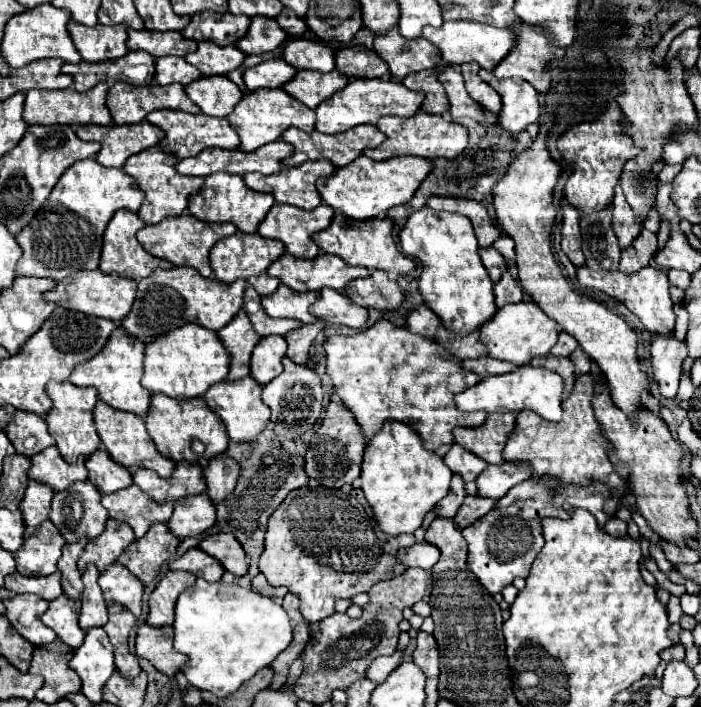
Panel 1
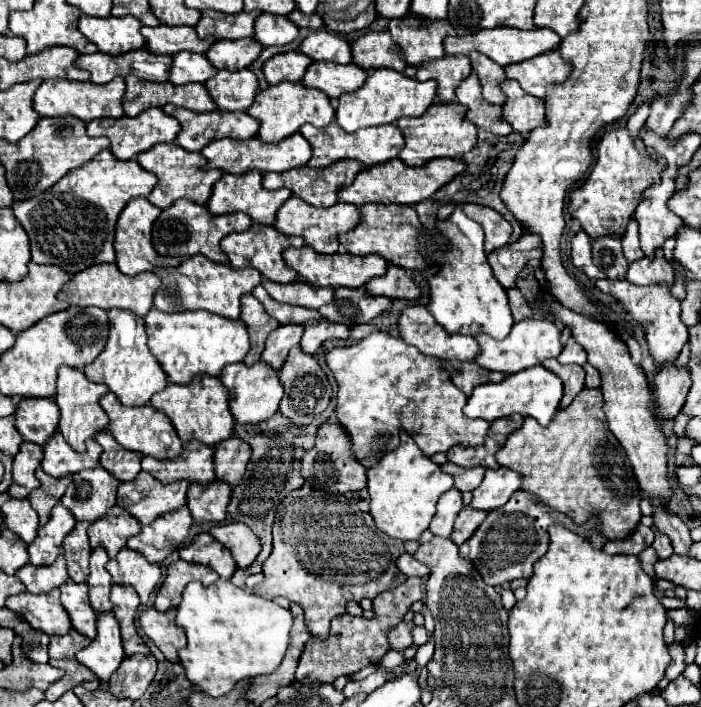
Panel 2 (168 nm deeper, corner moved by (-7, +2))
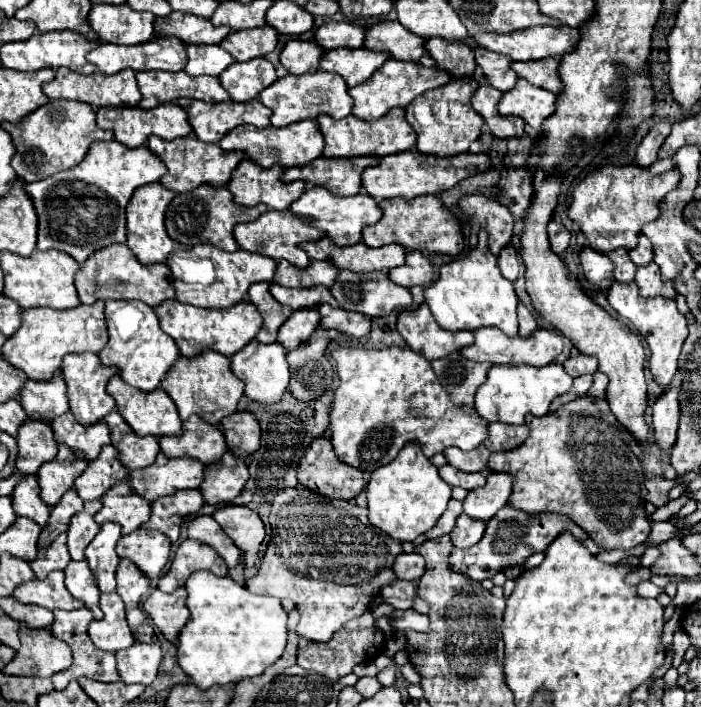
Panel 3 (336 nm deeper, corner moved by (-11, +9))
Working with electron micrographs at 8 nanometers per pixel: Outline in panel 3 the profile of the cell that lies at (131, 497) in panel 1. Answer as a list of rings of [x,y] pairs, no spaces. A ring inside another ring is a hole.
[[[157,455],[155,463],[131,473],[131,487],[139,497],[153,503],[181,489],[197,489],[203,481],[203,463],[177,457],[167,459]]]

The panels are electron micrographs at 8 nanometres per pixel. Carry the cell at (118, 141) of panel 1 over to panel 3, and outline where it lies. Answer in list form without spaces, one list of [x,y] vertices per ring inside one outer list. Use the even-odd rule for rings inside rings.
[[[163,103],[155,109],[141,109],[141,107],[103,107],[97,111],[97,127],[99,129],[111,129],[115,139],[127,147],[139,147],[147,141],[149,135],[157,135],[161,139],[177,139],[191,133],[191,127],[187,125],[187,115],[179,105],[175,103]]]

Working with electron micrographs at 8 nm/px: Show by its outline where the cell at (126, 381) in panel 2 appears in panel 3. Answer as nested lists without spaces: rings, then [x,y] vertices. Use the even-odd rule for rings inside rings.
[[[105,301],[105,319],[109,343],[99,353],[101,365],[117,367],[121,379],[139,391],[147,393],[157,389],[173,363],[179,359],[179,349],[175,349],[175,341],[171,341],[171,337],[167,337],[159,327],[153,309],[141,301]]]

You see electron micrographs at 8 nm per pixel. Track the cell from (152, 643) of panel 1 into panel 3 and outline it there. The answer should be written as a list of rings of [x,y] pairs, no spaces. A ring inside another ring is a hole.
[[[155,589],[143,603],[143,609],[149,613],[157,629],[165,635],[167,641],[177,643],[177,635],[189,619],[189,609],[185,605],[185,589],[177,589],[175,593],[163,593]]]

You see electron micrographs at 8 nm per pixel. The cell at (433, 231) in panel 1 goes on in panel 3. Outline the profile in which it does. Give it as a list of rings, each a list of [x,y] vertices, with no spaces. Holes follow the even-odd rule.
[[[479,229],[477,247],[473,247],[465,257],[439,269],[439,279],[425,289],[425,303],[429,305],[435,321],[449,331],[473,331],[491,325],[509,337],[517,333],[517,295],[513,283],[501,275],[497,257],[487,249],[485,229]]]

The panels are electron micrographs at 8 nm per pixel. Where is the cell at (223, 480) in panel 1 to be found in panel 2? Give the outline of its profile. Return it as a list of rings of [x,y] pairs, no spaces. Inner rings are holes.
[[[235,436],[215,446],[215,474],[217,480],[237,486],[243,480],[245,466],[251,458],[251,446]]]

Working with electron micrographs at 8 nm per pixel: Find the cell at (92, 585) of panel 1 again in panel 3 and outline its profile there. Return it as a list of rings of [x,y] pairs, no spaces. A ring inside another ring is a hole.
[[[115,523],[101,525],[101,531],[95,535],[95,539],[85,549],[89,569],[97,577],[97,585],[99,585],[101,593],[115,591],[115,571],[119,565],[115,545],[117,545],[119,537],[121,537],[119,525],[115,525]]]

